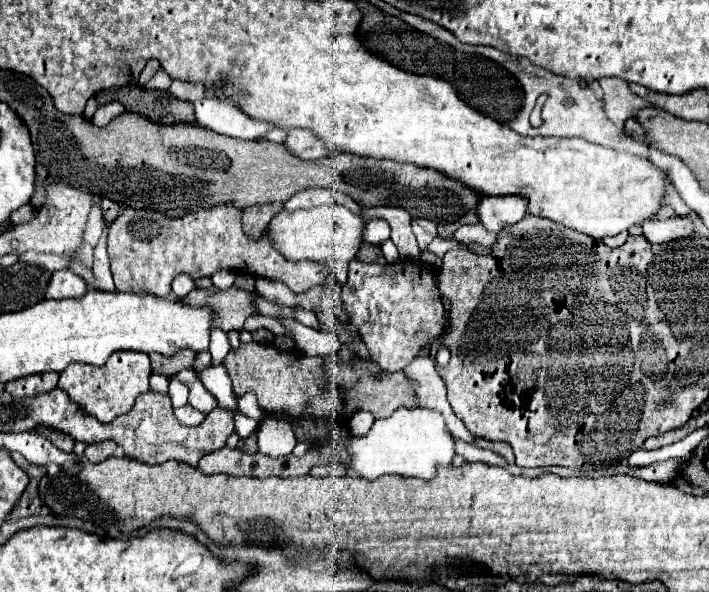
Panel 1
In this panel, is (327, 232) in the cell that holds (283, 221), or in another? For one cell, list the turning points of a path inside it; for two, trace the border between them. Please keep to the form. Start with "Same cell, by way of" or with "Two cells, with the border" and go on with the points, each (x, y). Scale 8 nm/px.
Same cell, by way of (321, 233)

